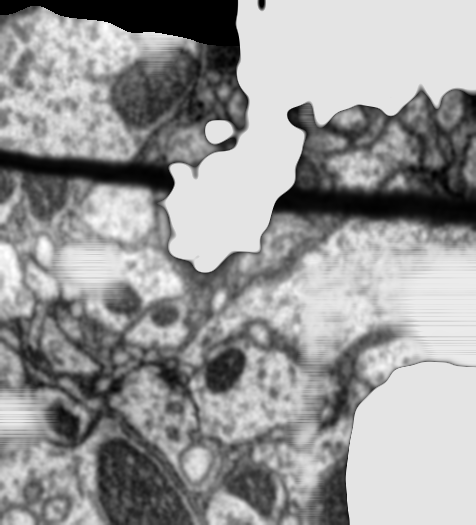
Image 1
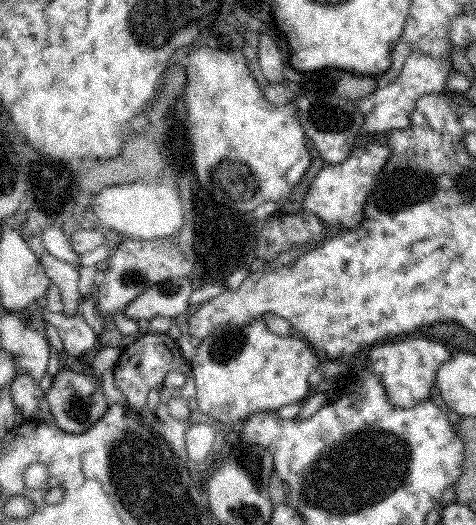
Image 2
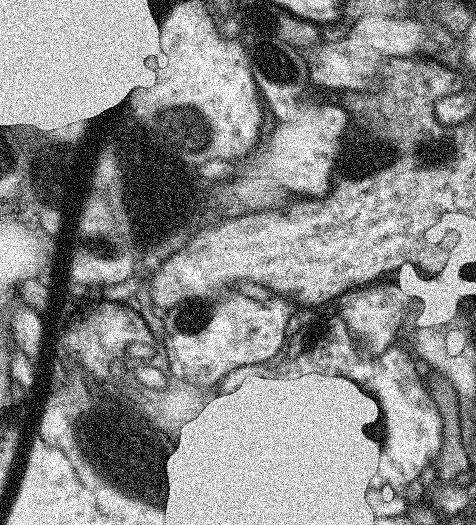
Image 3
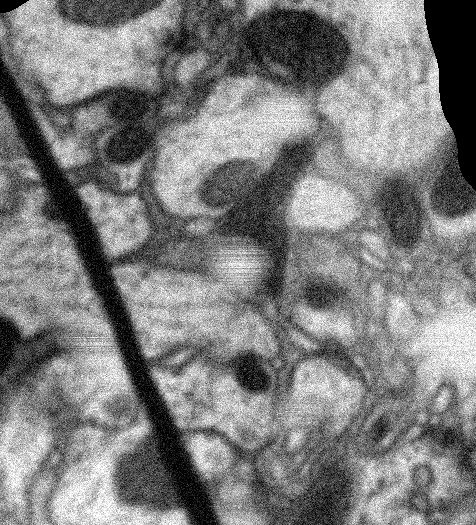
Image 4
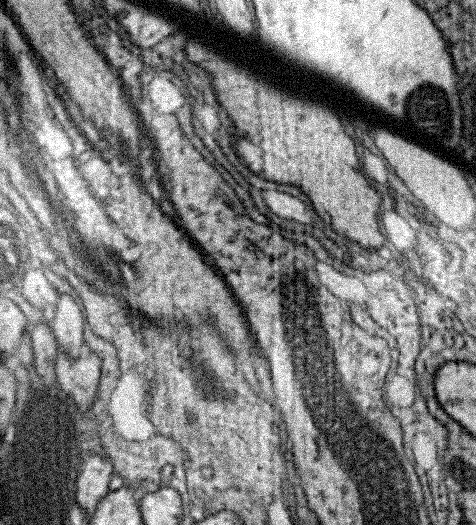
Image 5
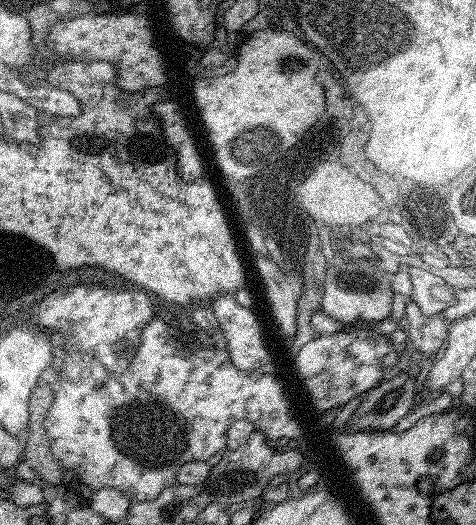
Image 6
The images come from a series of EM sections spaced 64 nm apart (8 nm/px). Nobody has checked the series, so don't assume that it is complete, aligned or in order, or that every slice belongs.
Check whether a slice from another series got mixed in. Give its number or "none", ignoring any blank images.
5

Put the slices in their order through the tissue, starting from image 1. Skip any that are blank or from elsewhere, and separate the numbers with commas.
1, 2, 3, 4, 6

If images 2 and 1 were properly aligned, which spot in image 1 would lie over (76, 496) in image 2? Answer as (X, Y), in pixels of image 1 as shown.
(74, 514)

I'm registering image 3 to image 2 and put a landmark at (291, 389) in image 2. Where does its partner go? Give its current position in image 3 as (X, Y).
(270, 343)

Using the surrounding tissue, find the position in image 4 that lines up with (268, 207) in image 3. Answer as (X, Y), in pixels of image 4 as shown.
(162, 266)

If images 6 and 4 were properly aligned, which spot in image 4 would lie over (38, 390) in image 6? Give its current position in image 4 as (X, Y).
(42, 479)

